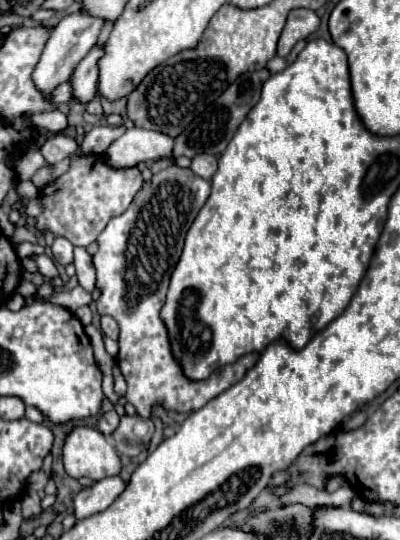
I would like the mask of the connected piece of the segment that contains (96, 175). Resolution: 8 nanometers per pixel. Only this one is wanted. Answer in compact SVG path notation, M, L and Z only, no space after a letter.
M80 153L72 157L66 173L46 183L38 191L38 199L42 203L42 213L36 217L36 229L40 233L52 231L54 237L68 239L74 247L88 247L100 231L106 227L108 219L122 215L132 203L136 191L140 191L144 179L138 167L116 169L110 167L104 155L86 155Z

